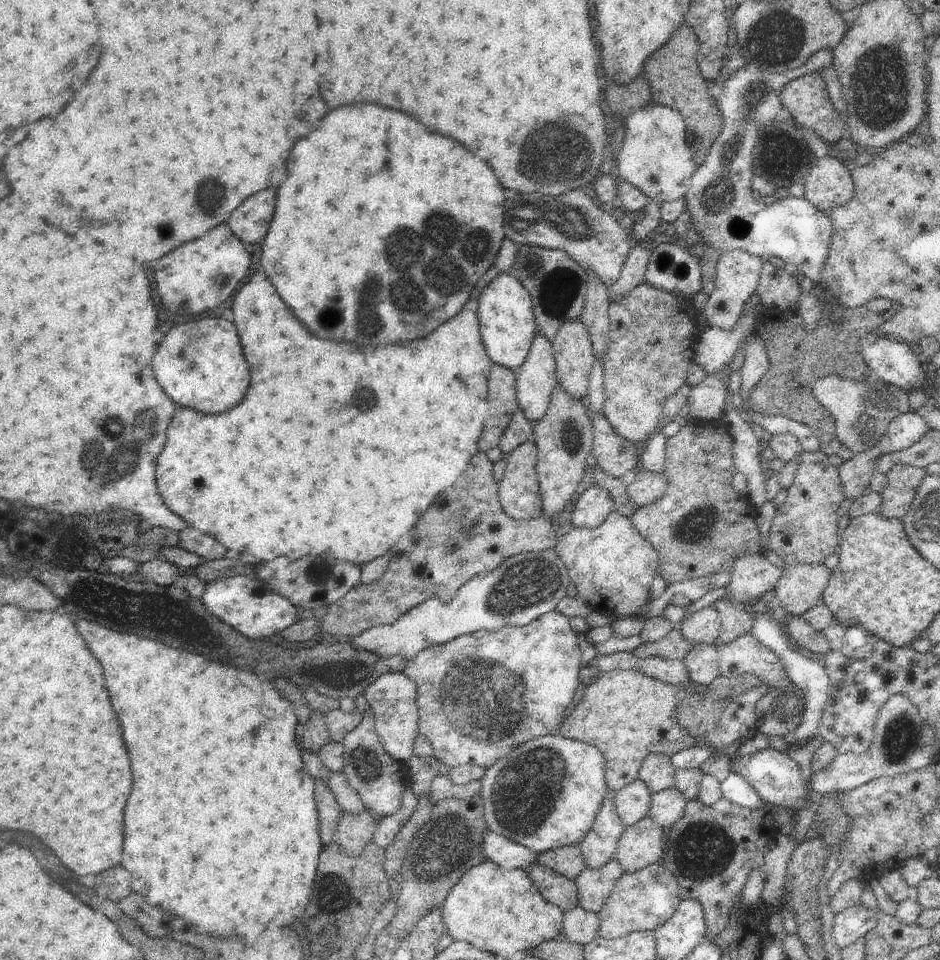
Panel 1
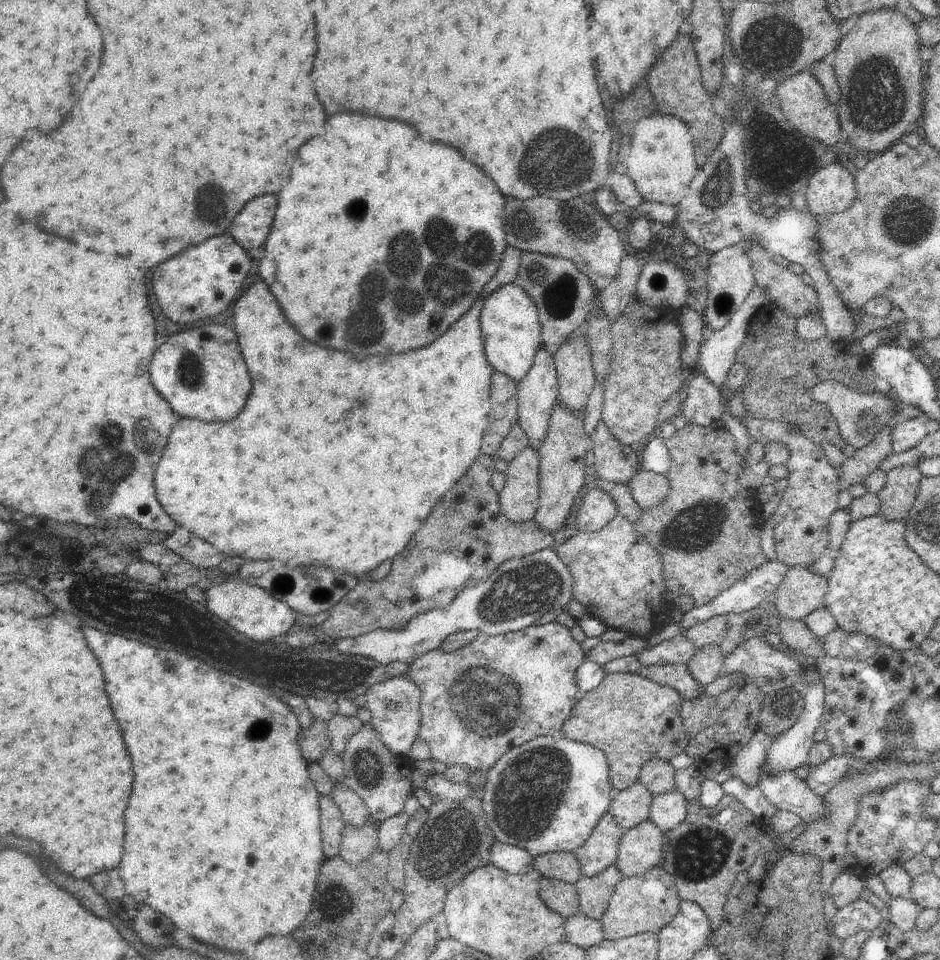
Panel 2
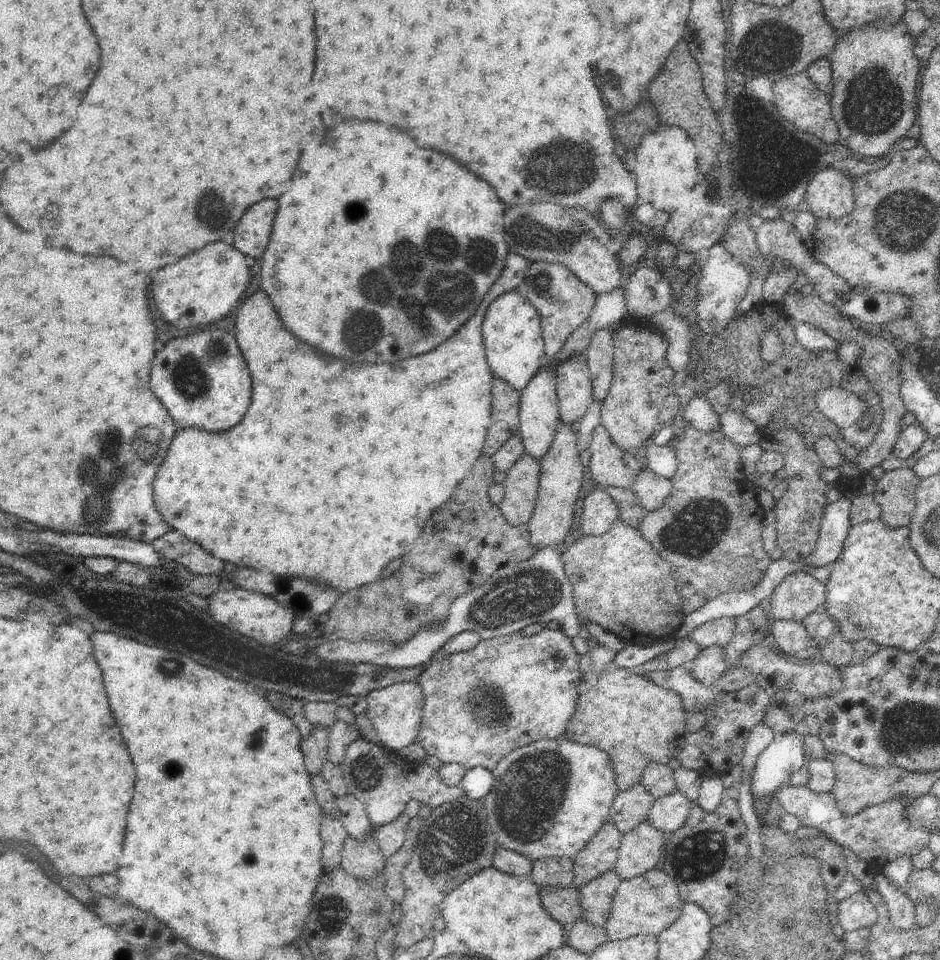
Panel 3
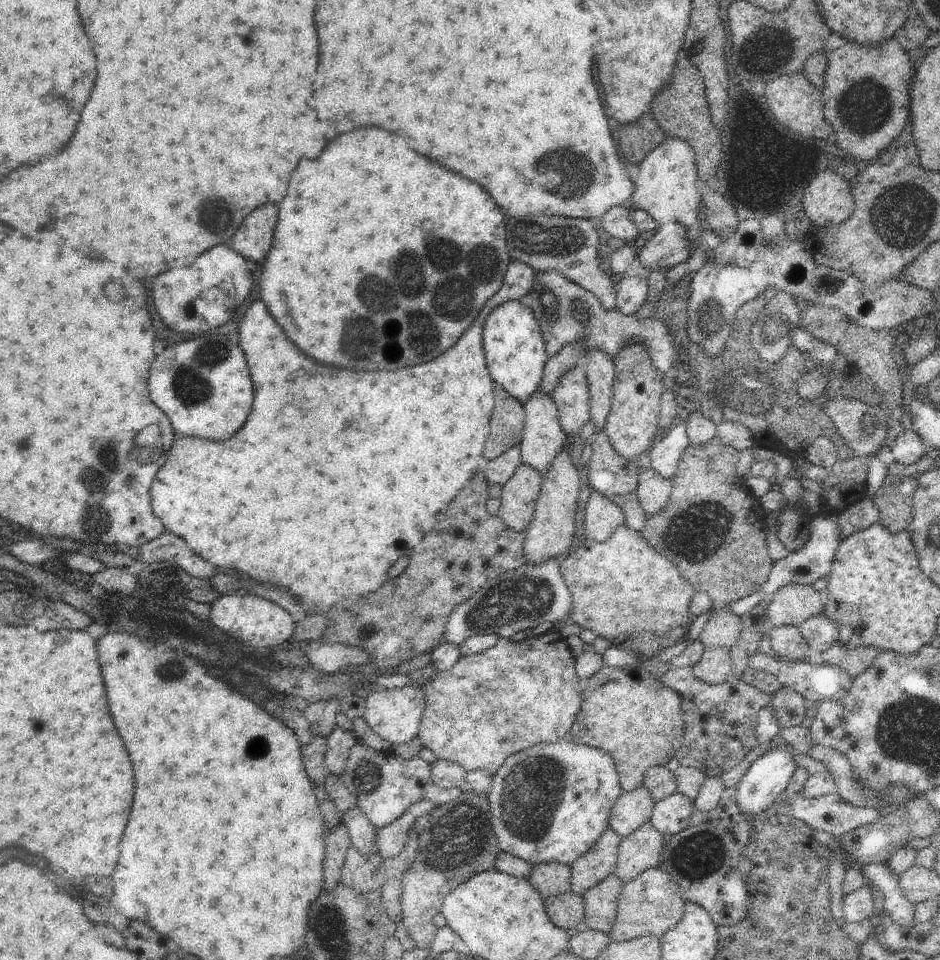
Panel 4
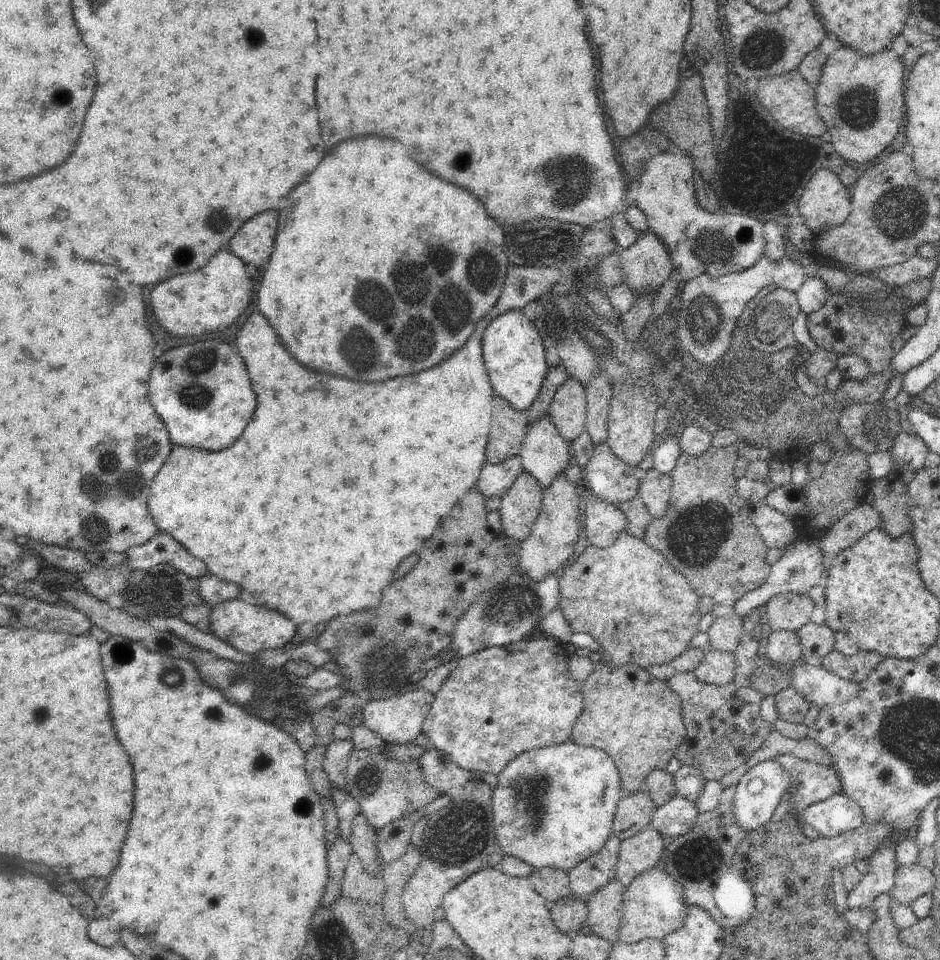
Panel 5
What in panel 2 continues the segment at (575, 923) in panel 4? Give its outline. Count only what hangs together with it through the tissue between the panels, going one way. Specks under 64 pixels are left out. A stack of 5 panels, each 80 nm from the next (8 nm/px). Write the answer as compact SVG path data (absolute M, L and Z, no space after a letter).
M539 876L539 895L544 904L557 912L564 920L579 911L577 888L570 883Z

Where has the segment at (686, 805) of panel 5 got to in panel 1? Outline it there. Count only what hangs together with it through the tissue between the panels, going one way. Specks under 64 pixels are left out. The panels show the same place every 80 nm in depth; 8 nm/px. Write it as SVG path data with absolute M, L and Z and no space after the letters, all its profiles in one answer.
M675 786L656 793L651 798L648 816L652 817L662 828L674 826L685 813L687 798Z

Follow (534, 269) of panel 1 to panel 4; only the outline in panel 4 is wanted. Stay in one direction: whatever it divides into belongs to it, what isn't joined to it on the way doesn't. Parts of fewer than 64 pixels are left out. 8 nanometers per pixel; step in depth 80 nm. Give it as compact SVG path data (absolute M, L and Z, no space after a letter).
M560 270L536 271L534 288L521 299L521 302L532 310L534 318L540 324L545 350L549 358L556 356L558 350L566 344L582 340L586 344L586 353L592 348L598 348L598 350L606 352L606 356L610 356L616 365L622 348L626 344L634 342L634 338L630 336L630 338L622 338L622 340L616 338L616 346L606 346L606 342L600 338L604 332L604 326L600 326L600 316L602 317L604 312L600 300L595 298L594 294L586 290L584 286L574 283Z

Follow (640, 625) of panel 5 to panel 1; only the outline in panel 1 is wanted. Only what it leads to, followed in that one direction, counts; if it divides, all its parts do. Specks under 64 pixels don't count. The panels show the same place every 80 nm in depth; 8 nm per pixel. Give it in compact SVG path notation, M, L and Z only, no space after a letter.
M614 510L604 524L595 529L572 527L553 549L568 568L578 596L588 600L592 610L610 616L613 621L641 616L640 610L648 604L659 556L650 542L640 536L630 517Z

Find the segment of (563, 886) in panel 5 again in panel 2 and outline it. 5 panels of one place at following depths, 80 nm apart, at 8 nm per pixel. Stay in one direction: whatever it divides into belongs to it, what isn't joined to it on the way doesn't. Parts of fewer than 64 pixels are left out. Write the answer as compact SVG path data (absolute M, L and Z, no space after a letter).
M546 853L534 858L537 877L562 881L574 885L580 880L581 872L575 853Z

